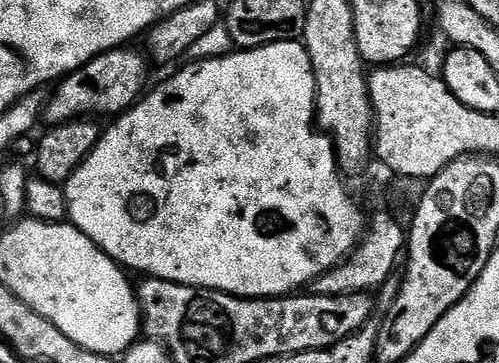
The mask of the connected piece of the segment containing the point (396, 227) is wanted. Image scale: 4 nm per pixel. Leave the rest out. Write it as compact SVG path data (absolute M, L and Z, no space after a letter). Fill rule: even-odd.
M389 211L376 213L369 219L364 238L349 258L322 277L317 278L312 285L313 293L320 295L342 295L348 293L363 293L380 287L395 271L395 264L406 246L405 227L393 218Z

